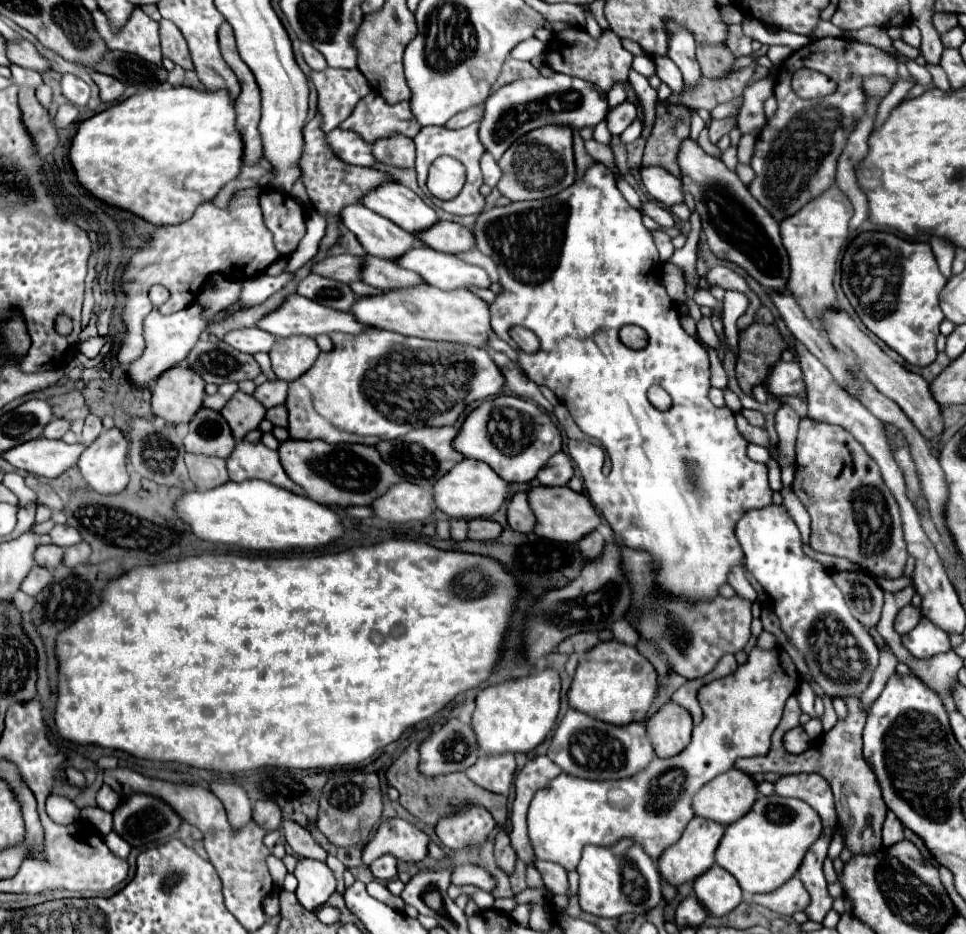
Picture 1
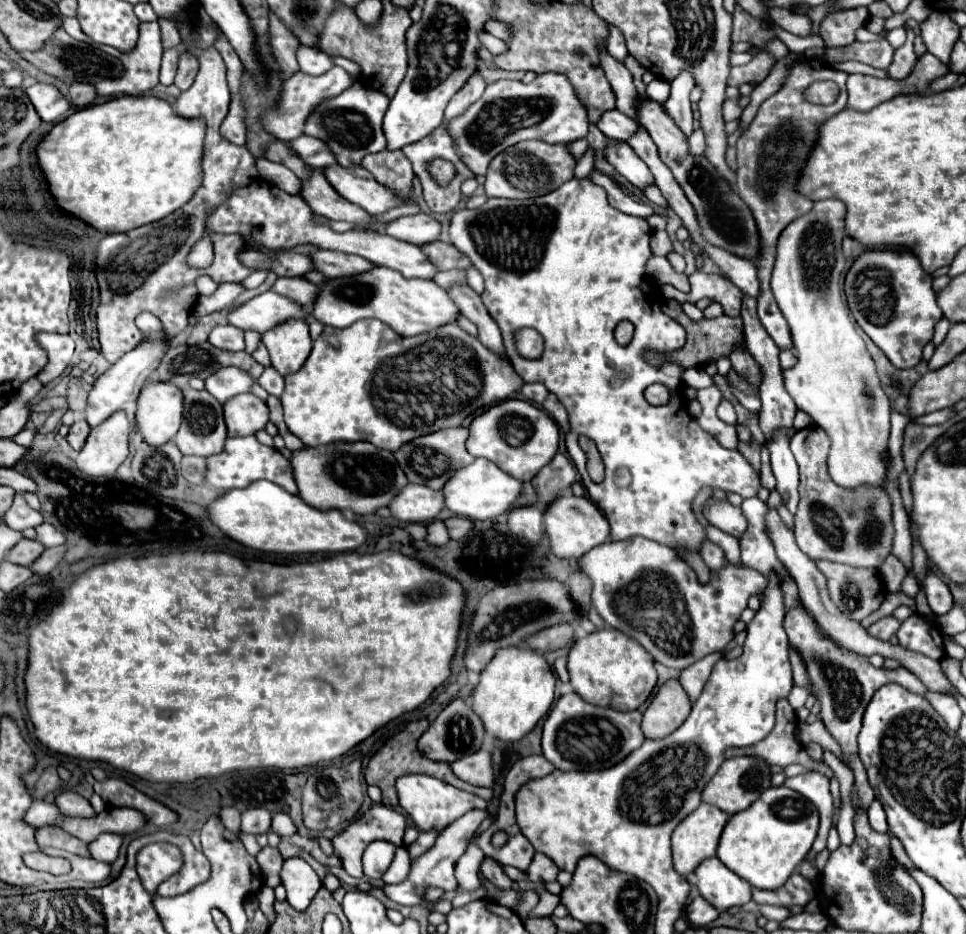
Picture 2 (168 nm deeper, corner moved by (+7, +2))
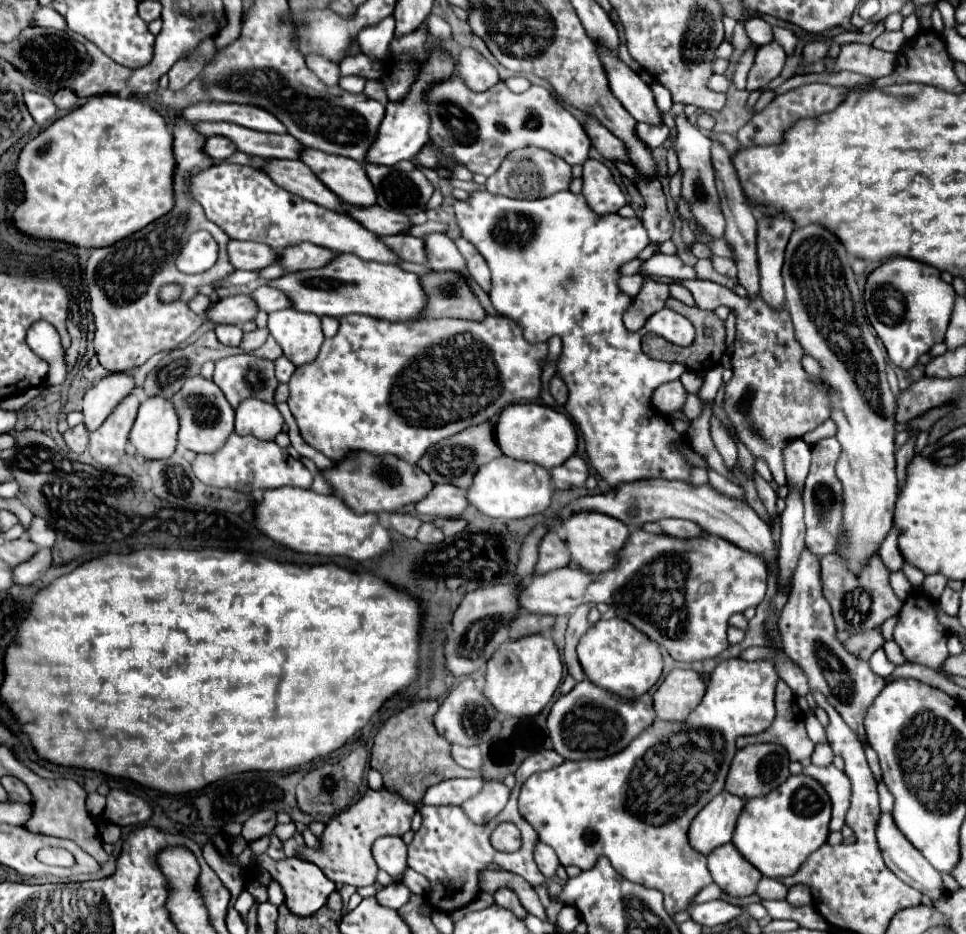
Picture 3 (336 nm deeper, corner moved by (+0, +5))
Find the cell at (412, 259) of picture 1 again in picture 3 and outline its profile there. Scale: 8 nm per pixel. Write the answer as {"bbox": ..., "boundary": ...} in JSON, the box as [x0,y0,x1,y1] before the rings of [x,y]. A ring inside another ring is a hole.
{"bbox":[190,162,402,264],"boundary":[[[220,162],[192,178],[190,194],[204,206],[206,218],[218,224],[232,240],[254,240],[276,250],[310,242],[316,246],[326,246],[334,252],[356,254],[364,260],[376,260],[384,264],[402,262],[402,258],[392,248],[388,248],[378,234],[364,228],[352,216],[344,212],[330,212],[314,202],[294,196],[268,178],[268,174],[250,166]]]}

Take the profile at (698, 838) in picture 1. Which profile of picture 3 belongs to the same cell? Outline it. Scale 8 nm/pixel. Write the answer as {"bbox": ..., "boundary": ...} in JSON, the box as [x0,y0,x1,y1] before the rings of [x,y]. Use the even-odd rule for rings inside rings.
{"bbox":[688,794,744,854],"boundary":[[[718,794],[710,800],[692,820],[688,830],[688,842],[700,854],[710,854],[714,848],[728,844],[736,826],[736,818],[744,802],[732,794]]]}

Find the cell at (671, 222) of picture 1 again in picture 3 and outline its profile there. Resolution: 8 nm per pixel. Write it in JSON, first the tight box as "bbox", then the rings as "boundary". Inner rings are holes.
{"bbox":[582,158,626,214],"boundary":[[[588,158],[584,162],[582,178],[584,178],[582,194],[586,196],[592,210],[596,210],[598,214],[618,212],[626,204],[626,198],[618,188],[618,184],[614,182],[610,168],[602,160]]]}

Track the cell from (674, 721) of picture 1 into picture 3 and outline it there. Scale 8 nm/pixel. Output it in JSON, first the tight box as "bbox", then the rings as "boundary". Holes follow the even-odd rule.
{"bbox":[654,670,706,720],"boundary":[[[672,670],[654,692],[654,710],[660,720],[684,720],[698,706],[706,684],[694,670]]]}

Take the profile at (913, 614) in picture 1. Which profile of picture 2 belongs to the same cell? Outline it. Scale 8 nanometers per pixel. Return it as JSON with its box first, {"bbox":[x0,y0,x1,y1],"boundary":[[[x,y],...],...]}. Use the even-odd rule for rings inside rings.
{"bbox":[867,617,901,641],"boundary":[[[883,617],[883,619],[875,621],[875,623],[867,629],[867,633],[871,633],[871,637],[879,637],[879,641],[887,641],[891,635],[897,633],[899,625],[901,625],[901,623],[899,623],[897,619],[893,619],[893,617]]]}

